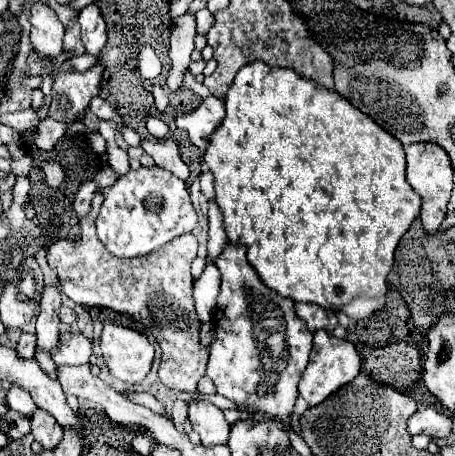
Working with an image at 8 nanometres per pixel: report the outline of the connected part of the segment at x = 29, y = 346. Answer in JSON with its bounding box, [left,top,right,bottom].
[17,332,35,358]

